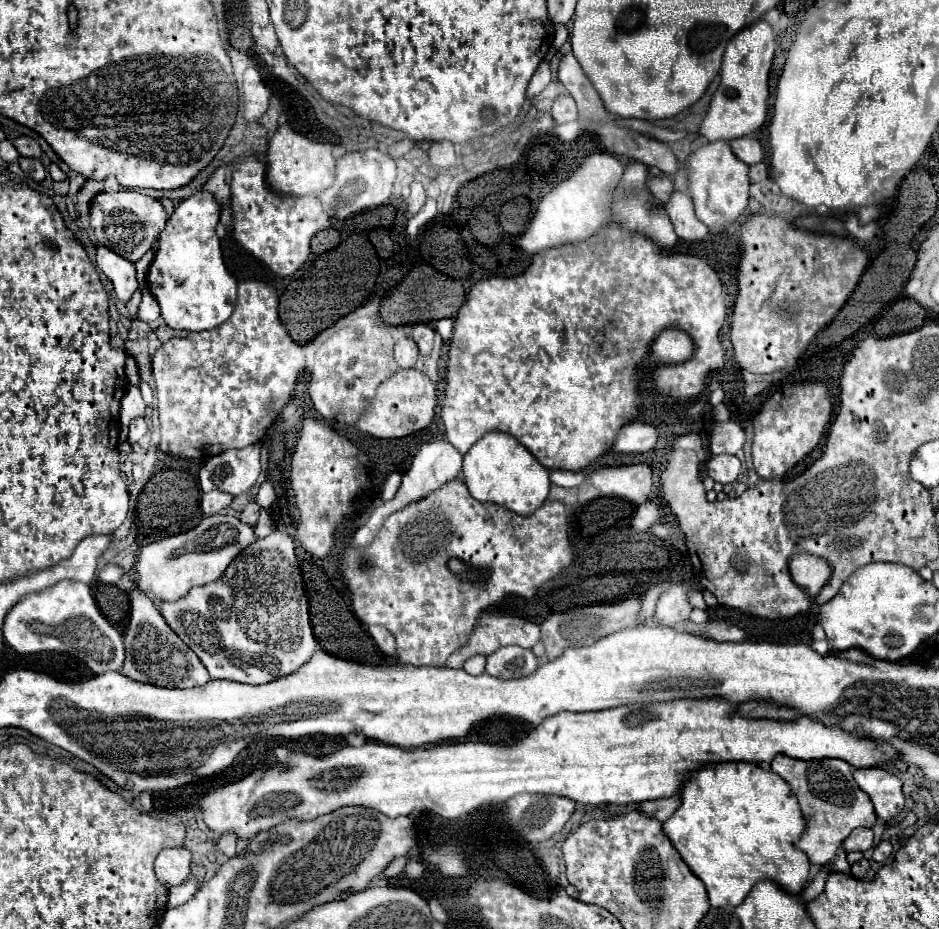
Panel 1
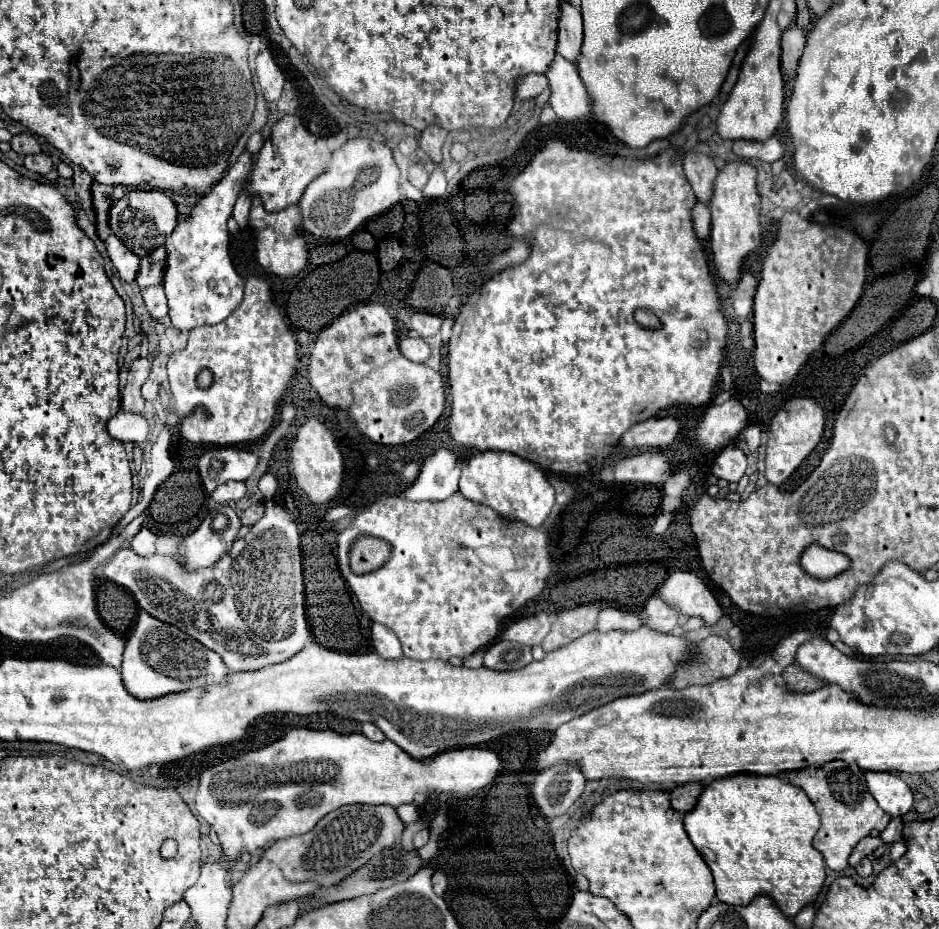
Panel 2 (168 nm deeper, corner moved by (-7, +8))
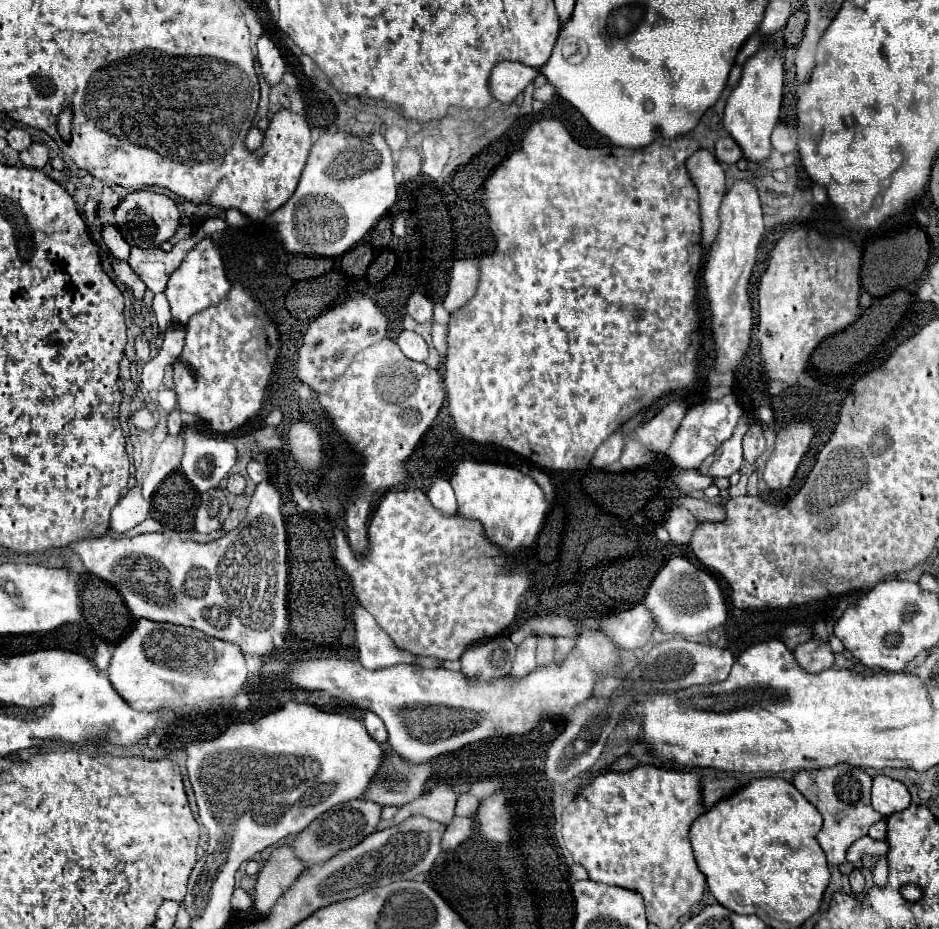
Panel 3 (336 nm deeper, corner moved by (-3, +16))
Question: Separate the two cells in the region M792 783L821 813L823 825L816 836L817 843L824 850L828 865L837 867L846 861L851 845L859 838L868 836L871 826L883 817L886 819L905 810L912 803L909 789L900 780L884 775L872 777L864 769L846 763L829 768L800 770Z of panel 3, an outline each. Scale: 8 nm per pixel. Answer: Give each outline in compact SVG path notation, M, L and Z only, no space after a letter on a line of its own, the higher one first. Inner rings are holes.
M841 763L829 768L800 770L792 783L823 817L823 825L816 839L825 852L828 865L842 865L851 845L859 838L868 836L869 828L884 817L873 808L872 776L862 768Z
M878 775L872 777L871 801L874 810L886 819L909 807L912 796L900 780Z

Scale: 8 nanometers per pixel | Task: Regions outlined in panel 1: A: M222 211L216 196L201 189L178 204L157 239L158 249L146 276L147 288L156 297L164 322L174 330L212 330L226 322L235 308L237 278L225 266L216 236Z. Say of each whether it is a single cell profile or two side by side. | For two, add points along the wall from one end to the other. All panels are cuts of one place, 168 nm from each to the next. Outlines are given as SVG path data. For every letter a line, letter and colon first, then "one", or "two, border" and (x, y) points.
A: one

